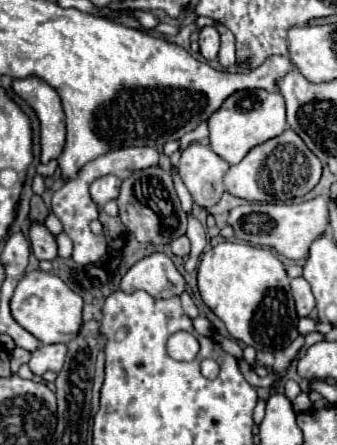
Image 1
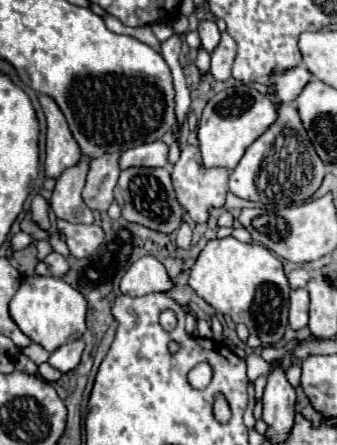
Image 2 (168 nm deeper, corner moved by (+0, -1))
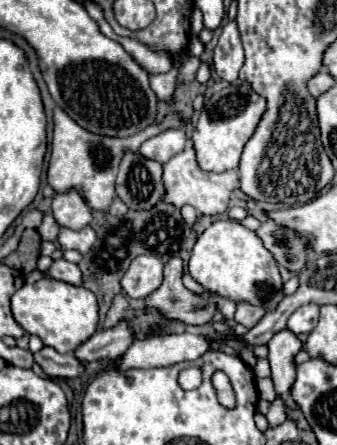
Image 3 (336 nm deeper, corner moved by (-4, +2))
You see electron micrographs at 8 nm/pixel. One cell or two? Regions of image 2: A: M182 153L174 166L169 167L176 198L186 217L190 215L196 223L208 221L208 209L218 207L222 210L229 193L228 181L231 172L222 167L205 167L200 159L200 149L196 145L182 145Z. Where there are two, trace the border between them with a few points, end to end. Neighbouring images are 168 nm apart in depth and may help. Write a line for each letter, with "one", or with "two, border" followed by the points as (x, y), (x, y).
A: one

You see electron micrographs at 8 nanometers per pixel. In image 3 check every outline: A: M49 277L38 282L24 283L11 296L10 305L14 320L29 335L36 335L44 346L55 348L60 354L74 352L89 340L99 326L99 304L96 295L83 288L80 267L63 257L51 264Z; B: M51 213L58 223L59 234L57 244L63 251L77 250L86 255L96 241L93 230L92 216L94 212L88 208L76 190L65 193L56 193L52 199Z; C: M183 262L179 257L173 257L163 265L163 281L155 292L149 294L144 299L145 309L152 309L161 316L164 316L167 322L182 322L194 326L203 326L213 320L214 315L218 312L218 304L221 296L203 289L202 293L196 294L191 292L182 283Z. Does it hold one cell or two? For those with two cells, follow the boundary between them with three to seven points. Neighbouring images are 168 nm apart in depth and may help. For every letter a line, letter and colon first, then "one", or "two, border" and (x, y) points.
A: two, border (49, 277), (66, 282), (82, 286)
B: two, border (91, 225), (89, 224), (79, 229), (59, 228)
C: one

